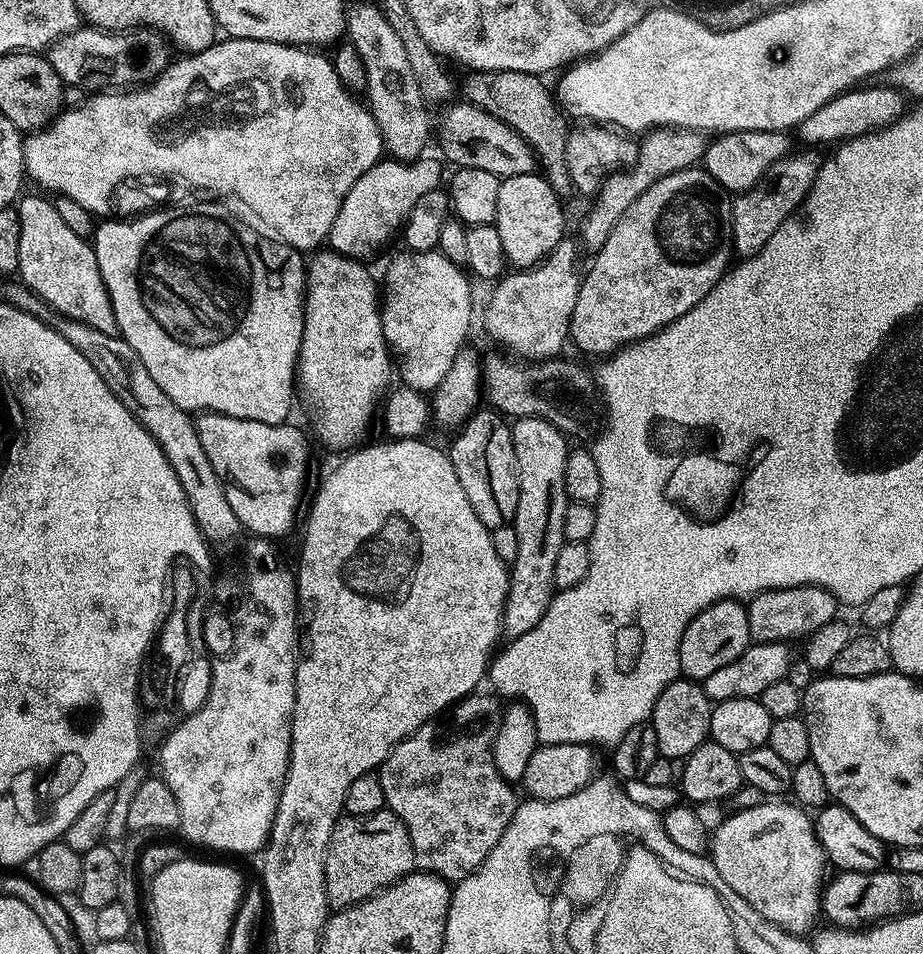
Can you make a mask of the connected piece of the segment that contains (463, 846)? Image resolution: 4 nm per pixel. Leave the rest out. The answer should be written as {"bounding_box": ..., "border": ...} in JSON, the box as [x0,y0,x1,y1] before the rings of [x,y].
{"bounding_box":[378,694,518,882],"border":[[[473,694],[466,696],[463,700],[459,700],[457,704],[447,708],[445,712],[441,712],[433,720],[425,722],[418,731],[410,734],[402,742],[398,742],[393,746],[392,753],[389,754],[387,760],[378,769],[387,811],[393,812],[406,826],[406,830],[410,834],[412,849],[414,850],[416,868],[421,872],[432,872],[435,876],[441,876],[441,878],[449,882],[464,880],[472,872],[478,871],[484,865],[490,852],[498,846],[498,842],[506,834],[506,826],[510,826],[510,818],[514,818],[518,803],[518,797],[512,793],[513,785],[505,780],[503,774],[497,770],[496,763],[492,761],[492,747],[498,738],[500,724],[504,720],[505,705],[500,705],[499,702],[501,703],[501,701],[495,695],[492,695],[493,697],[480,695]]]}

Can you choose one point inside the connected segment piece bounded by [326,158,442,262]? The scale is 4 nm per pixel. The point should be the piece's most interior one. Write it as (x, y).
(378, 204)

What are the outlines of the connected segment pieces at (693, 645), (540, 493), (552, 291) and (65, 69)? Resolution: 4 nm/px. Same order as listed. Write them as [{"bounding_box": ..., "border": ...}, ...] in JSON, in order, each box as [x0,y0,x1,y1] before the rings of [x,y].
[{"bounding_box":[680,599,753,682],"border":[[[739,599],[715,600],[706,610],[692,619],[682,634],[680,643],[680,670],[687,679],[702,682],[721,666],[730,666],[753,643],[750,634],[748,609]]]},{"bounding_box":[502,416,570,637],"border":[[[533,416],[519,417],[511,429],[520,493],[514,521],[518,534],[518,558],[510,564],[510,585],[502,625],[509,637],[534,630],[538,622],[542,622],[542,614],[546,614],[557,591],[554,562],[565,542],[564,519],[570,503],[566,494],[566,460],[570,444],[564,433],[543,418]]]},{"bounding_box":[484,238,582,360],"border":[[[571,238],[563,239],[545,260],[532,268],[511,271],[495,285],[496,293],[488,304],[484,324],[494,339],[505,344],[502,345],[505,349],[537,360],[556,358],[563,353],[560,351],[570,336],[574,302],[578,302],[582,279],[581,245],[577,244]]]},{"bounding_box":[46,26,170,94],"border":[[[81,26],[75,32],[66,34],[47,49],[46,59],[54,66],[65,85],[82,87],[92,94],[119,92],[121,90],[140,90],[156,80],[168,69],[170,41],[167,36],[154,28],[134,28],[125,32],[105,32],[103,28]]]}]

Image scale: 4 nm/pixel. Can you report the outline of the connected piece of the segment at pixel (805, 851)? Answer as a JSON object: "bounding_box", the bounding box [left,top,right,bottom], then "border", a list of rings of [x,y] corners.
{"bounding_box":[710,802,826,934],"border":[[[760,802],[753,808],[744,808],[733,816],[728,816],[716,832],[710,836],[710,859],[712,865],[722,874],[722,882],[734,890],[742,899],[748,901],[754,910],[758,910],[761,920],[769,920],[782,927],[784,932],[804,934],[807,928],[821,915],[820,898],[822,885],[825,883],[824,868],[826,857],[820,840],[816,837],[816,826],[813,817],[795,803]]]}

